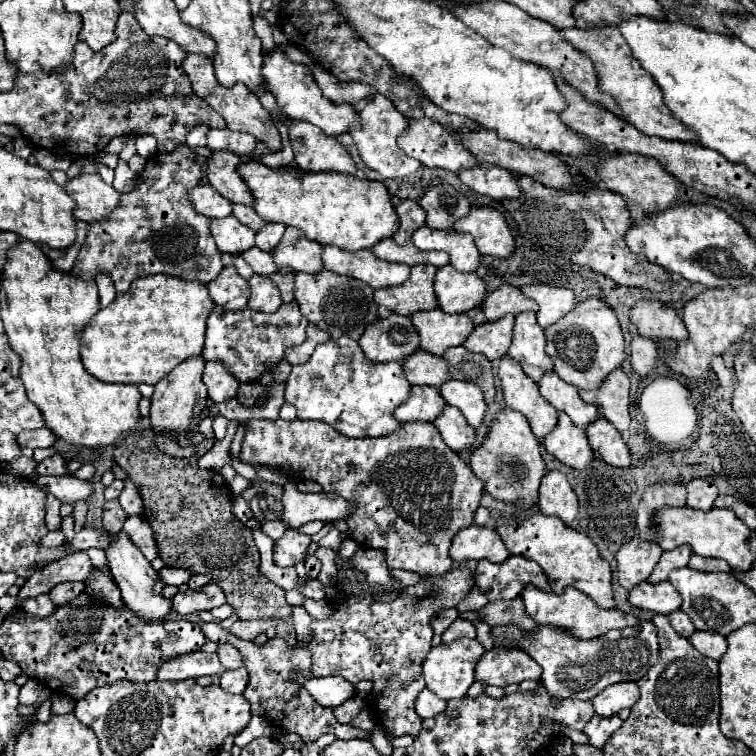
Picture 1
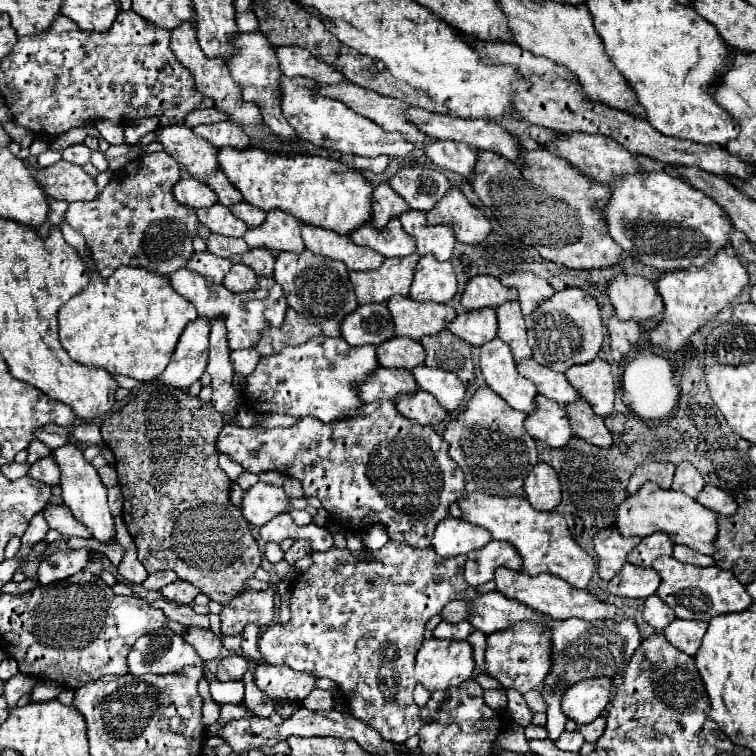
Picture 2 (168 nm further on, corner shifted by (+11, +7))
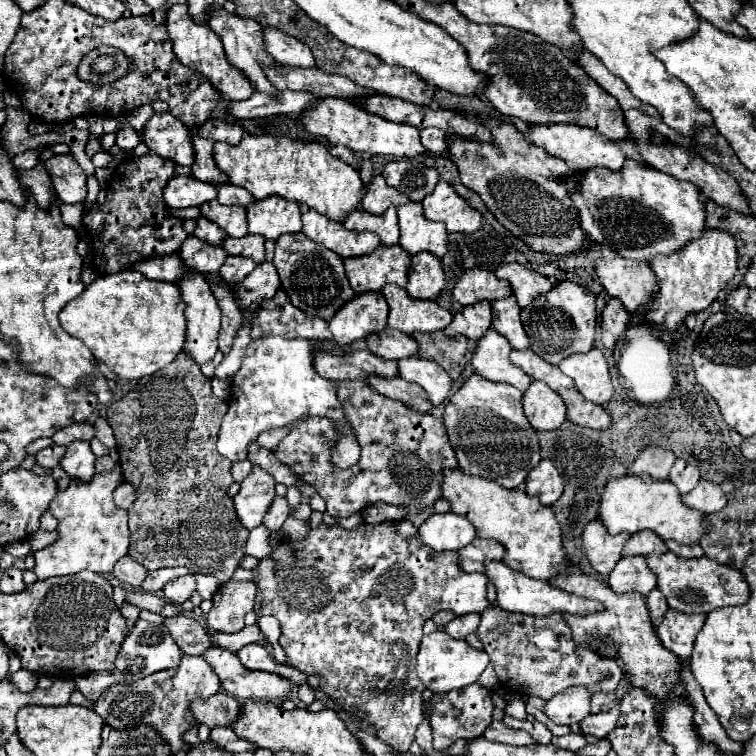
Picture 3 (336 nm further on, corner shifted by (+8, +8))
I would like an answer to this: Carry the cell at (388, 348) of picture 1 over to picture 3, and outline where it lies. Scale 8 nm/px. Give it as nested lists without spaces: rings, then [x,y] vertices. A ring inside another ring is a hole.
[[[365,292],[355,300],[343,304],[343,308],[331,320],[329,330],[339,346],[349,346],[357,340],[365,340],[369,334],[379,334],[387,326],[389,306],[381,292]]]

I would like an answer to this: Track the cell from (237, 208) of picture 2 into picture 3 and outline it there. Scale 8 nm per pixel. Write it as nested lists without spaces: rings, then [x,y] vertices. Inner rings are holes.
[[[231,184],[217,186],[217,192],[219,192],[217,200],[221,204],[225,204],[225,206],[241,206],[241,208],[247,208],[253,202],[251,194],[245,188],[237,188],[237,186],[231,186]]]

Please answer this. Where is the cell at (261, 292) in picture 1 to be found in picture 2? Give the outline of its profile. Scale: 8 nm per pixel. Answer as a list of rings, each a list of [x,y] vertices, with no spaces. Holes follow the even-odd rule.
[[[236,263],[228,271],[228,275],[224,277],[224,285],[232,293],[242,293],[242,291],[248,291],[248,289],[254,289],[254,285],[256,285],[256,273],[252,273],[252,269],[248,269],[248,265]]]

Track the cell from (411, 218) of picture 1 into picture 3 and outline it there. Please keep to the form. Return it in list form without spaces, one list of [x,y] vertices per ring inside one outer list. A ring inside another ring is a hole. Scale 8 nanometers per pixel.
[[[375,176],[371,184],[367,186],[367,194],[363,196],[361,208],[367,210],[369,214],[381,216],[389,206],[403,206],[407,204],[407,196],[403,196],[399,190],[391,188],[383,176]]]

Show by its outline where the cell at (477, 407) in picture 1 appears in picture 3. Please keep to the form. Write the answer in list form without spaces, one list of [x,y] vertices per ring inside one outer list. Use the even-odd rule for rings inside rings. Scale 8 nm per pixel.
[[[419,356],[399,360],[399,376],[405,378],[407,382],[419,384],[427,392],[433,406],[439,406],[447,400],[453,384],[451,376],[447,376],[447,372],[439,368],[439,364],[423,360]]]

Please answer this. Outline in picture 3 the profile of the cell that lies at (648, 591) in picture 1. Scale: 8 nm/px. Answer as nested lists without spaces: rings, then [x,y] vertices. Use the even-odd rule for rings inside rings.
[[[643,556],[621,558],[609,574],[609,588],[617,594],[637,592],[641,596],[647,596],[655,586],[655,574],[651,572],[651,568],[647,568],[647,560]]]

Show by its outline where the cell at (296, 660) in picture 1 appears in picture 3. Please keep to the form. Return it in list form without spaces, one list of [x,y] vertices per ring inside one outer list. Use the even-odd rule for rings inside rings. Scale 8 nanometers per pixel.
[[[127,592],[127,600],[143,610],[149,610],[149,612],[155,612],[155,614],[161,614],[161,616],[177,616],[181,614],[181,608],[171,604],[167,598],[163,596],[157,596],[157,594],[149,594],[149,592]]]

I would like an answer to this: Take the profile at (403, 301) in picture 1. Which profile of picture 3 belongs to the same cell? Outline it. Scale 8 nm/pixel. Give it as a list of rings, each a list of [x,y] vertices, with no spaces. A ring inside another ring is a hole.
[[[379,246],[371,256],[347,258],[345,272],[357,294],[379,292],[385,284],[405,288],[411,256],[401,246]]]

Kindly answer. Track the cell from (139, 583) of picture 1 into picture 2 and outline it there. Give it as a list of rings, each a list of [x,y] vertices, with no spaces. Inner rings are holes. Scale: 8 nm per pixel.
[[[68,443],[56,451],[52,451],[54,459],[58,461],[60,465],[60,471],[62,471],[62,479],[60,479],[60,487],[62,487],[62,499],[64,503],[70,507],[70,511],[74,513],[74,517],[84,523],[98,541],[102,543],[108,543],[110,539],[114,539],[114,519],[108,511],[108,505],[106,505],[106,487],[102,485],[94,465],[90,461],[84,459],[82,455],[82,449]]]

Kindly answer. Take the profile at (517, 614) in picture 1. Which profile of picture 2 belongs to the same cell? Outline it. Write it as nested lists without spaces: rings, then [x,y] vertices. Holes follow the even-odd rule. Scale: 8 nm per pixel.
[[[452,601],[440,611],[440,617],[442,621],[448,621],[448,623],[460,623],[462,619],[468,617],[468,609],[470,605],[466,601]]]

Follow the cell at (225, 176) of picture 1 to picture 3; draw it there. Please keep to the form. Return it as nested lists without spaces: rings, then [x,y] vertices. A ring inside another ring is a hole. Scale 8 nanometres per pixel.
[[[169,112],[151,116],[143,130],[143,142],[151,148],[151,152],[173,160],[179,166],[195,164],[191,130]]]

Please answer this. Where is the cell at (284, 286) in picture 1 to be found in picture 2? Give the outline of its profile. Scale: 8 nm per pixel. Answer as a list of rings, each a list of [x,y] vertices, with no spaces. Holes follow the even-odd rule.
[[[264,247],[262,249],[248,249],[246,253],[238,253],[238,255],[230,257],[230,261],[244,263],[244,265],[252,267],[254,273],[264,275],[264,277],[272,275],[272,269],[274,269],[274,255],[272,255],[272,251],[268,251]]]

